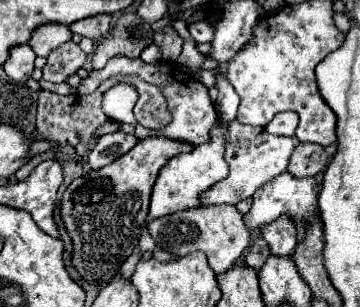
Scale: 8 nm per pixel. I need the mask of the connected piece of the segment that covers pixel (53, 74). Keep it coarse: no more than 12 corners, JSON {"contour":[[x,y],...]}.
{"contour":[[73,41],[47,56],[43,80],[65,82],[84,65],[86,54]]}

